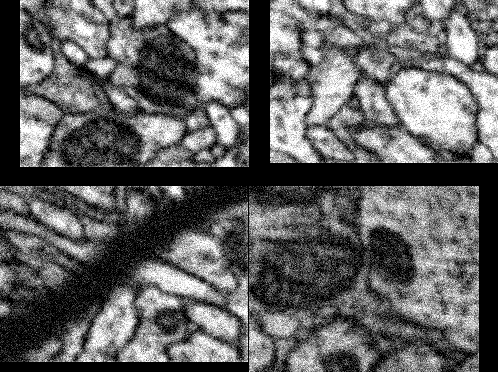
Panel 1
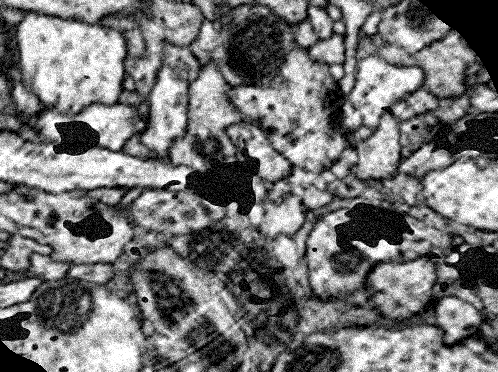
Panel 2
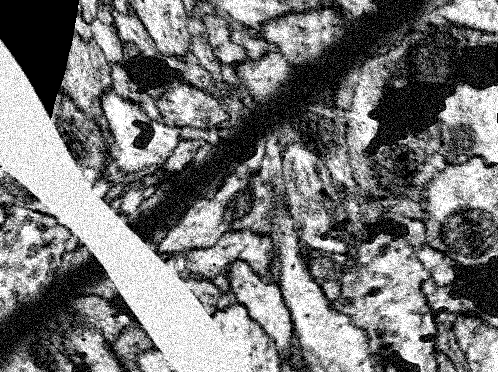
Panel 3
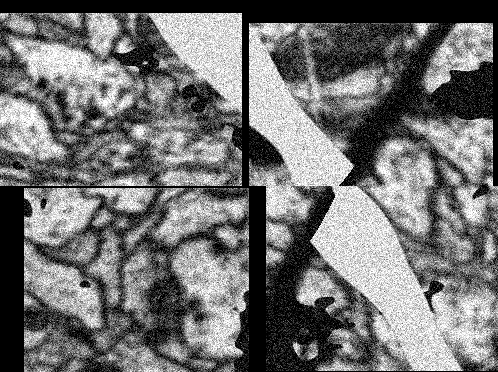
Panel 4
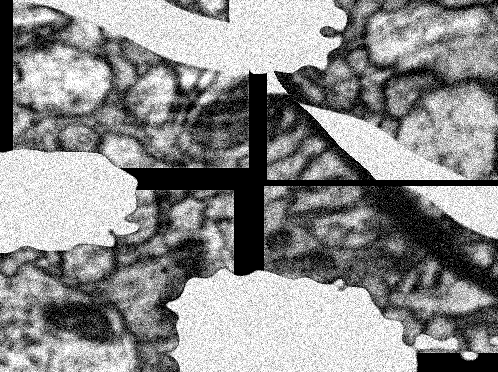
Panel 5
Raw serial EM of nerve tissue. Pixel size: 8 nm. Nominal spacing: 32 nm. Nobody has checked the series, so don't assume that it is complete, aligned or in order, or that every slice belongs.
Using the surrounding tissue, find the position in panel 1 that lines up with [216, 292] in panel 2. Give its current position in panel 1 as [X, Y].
[262, 230]

